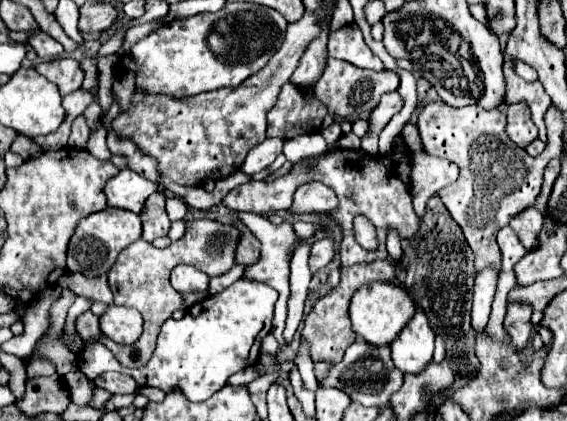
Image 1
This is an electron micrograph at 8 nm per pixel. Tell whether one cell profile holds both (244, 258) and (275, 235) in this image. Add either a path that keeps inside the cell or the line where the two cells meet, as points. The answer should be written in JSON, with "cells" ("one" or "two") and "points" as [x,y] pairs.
{"cells":"two","points":[[240,221],[257,237],[257,240],[261,242],[261,259],[259,260],[259,262],[257,262],[257,264],[253,264],[252,266],[244,267]]}

